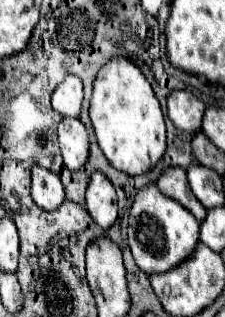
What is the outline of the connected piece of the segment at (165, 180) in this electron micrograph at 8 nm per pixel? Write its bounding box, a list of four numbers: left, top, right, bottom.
[157,167,207,221]

